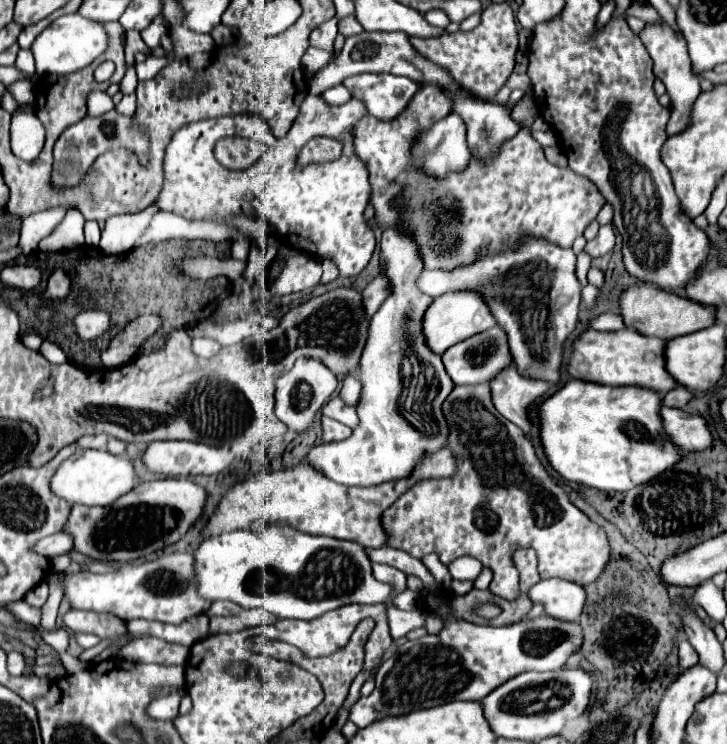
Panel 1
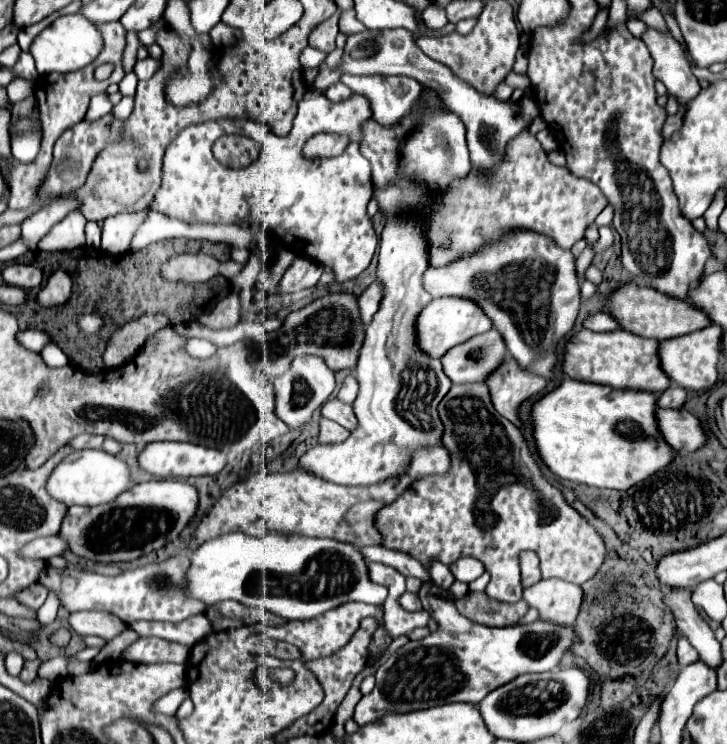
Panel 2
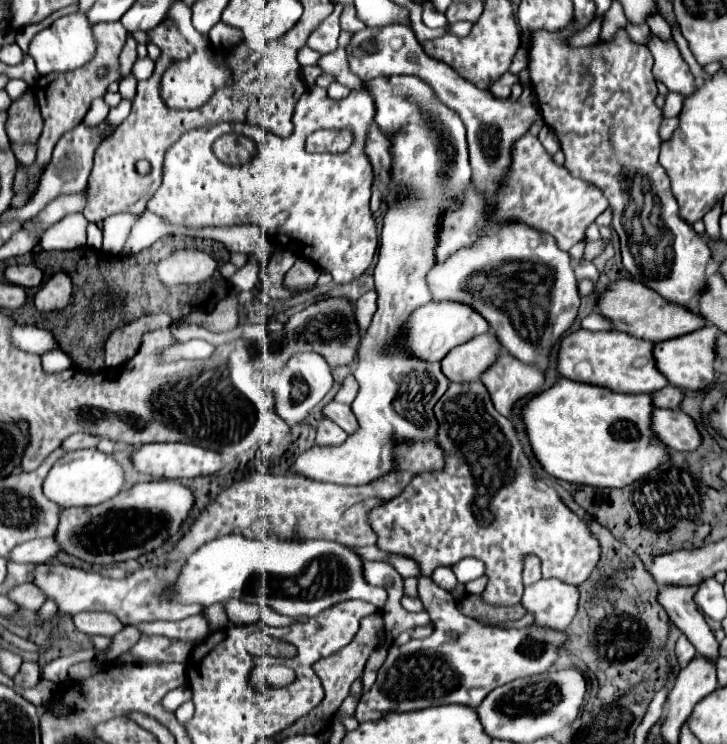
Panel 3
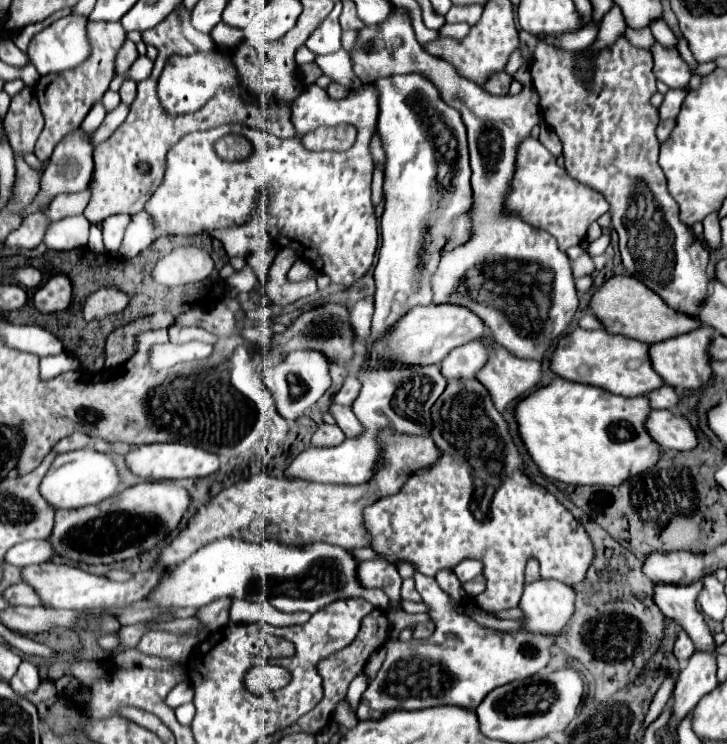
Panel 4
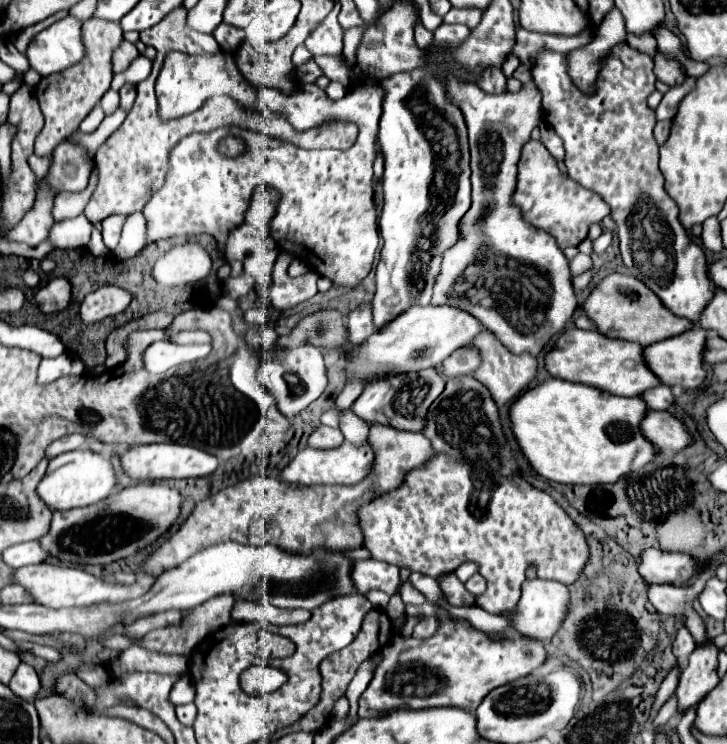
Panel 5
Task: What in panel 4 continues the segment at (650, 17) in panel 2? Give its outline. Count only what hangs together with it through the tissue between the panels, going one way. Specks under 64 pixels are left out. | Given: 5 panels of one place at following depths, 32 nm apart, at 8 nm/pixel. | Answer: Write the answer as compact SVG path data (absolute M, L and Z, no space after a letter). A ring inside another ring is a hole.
M662 18L654 20L654 22L650 24L650 30L652 30L654 38L656 38L660 44L664 44L664 46L676 46L676 38L674 38L672 30L668 28L668 24L666 24Z

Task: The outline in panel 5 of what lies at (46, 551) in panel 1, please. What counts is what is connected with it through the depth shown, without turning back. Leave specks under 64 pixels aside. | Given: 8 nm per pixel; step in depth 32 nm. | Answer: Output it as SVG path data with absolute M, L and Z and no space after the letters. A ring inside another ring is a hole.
M32 540L32 542L22 542L22 544L16 544L16 546L8 548L2 558L8 566L22 568L22 566L28 566L28 564L40 564L48 556L50 554L42 548L42 544L38 540Z

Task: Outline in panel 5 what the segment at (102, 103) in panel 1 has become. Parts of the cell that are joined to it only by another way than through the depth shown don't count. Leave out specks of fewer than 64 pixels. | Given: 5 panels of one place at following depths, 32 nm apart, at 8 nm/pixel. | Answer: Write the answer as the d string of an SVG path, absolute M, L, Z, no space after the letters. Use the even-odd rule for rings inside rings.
M96 104L94 106L94 110L82 120L82 124L80 124L80 132L94 132L98 126L100 126L100 122L104 120L104 110L102 110L102 106L100 104Z

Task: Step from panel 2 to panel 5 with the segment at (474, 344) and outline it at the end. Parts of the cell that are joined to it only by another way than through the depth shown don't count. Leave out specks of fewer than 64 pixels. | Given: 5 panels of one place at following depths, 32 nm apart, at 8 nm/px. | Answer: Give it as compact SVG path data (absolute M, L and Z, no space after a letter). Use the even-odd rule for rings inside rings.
M462 346L454 350L444 362L442 362L442 374L446 378L456 378L456 376L468 376L472 370L476 370L482 362L480 350L476 346Z

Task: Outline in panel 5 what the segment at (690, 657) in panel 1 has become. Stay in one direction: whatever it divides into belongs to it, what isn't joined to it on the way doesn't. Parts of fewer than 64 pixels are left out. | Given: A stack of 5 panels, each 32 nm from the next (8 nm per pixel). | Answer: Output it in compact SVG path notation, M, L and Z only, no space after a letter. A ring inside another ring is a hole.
M680 628L678 630L678 636L674 640L674 656L678 658L678 662L680 664L686 664L688 656L694 652L694 648L696 648L696 644L694 644L692 636L688 636L688 630L686 628Z

